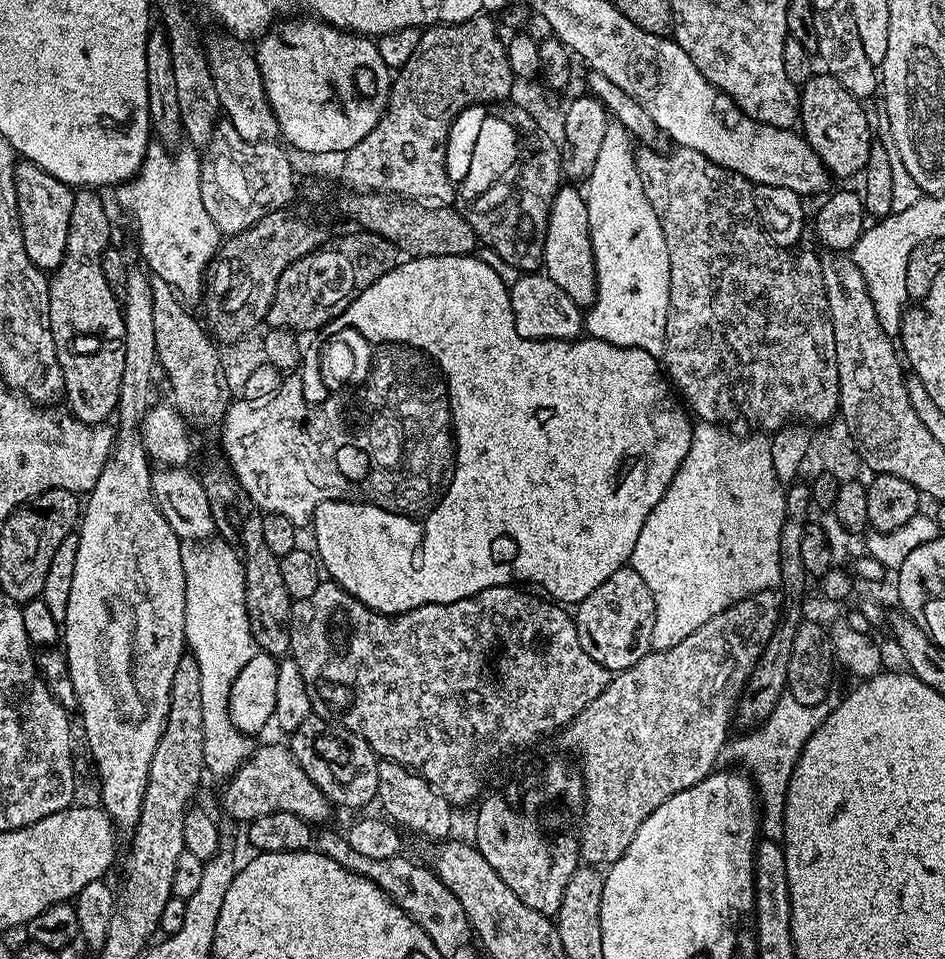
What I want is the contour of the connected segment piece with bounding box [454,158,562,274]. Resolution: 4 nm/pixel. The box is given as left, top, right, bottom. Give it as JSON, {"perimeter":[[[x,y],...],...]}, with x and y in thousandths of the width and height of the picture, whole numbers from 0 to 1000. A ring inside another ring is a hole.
{"perimeter":[[[580,167],[580,171],[565,171],[557,177],[557,184],[552,188],[552,202],[550,209],[542,209],[538,211],[538,217],[529,217],[529,219],[538,219],[542,223],[533,223],[533,221],[525,221],[525,219],[512,219],[510,211],[502,213],[502,215],[493,215],[491,211],[480,211],[488,225],[493,227],[493,231],[497,231],[497,236],[504,242],[505,251],[509,255],[512,254],[519,262],[525,263],[525,267],[529,271],[534,271],[542,279],[551,279],[549,283],[554,286],[563,286],[568,283],[576,274],[576,249],[578,248],[578,236],[580,235],[580,224],[582,223],[582,215],[584,214],[584,203],[587,202],[589,196],[595,192],[595,169],[586,169]],[[552,206],[559,206],[559,225],[548,229],[548,223],[544,223],[544,219],[552,219]],[[550,211],[548,217],[544,217]],[[506,223],[523,223],[523,225],[514,225],[508,227]],[[544,227],[544,236],[542,229]]]}

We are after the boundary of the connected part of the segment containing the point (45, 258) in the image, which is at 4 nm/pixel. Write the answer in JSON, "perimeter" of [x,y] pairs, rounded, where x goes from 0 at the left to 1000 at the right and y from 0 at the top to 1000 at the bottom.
{"perimeter":[[[21,169],[17,173],[17,201],[21,235],[28,252],[28,265],[32,265],[32,273],[36,273],[36,277],[43,282],[59,281],[70,265],[70,244],[74,240],[74,223],[78,219],[80,200],[75,192],[67,192],[61,186],[49,181],[49,177],[44,177],[39,171]]]}

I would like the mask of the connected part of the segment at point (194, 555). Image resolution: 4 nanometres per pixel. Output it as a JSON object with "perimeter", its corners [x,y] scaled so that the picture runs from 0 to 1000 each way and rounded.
{"perimeter":[[[234,561],[196,566],[190,577],[197,603],[195,665],[198,679],[206,686],[210,703],[214,705],[216,799],[221,806],[240,811],[269,783],[268,769],[253,763],[241,743],[248,709],[260,690],[273,681],[265,657],[265,644],[260,640],[258,585],[255,577]]]}

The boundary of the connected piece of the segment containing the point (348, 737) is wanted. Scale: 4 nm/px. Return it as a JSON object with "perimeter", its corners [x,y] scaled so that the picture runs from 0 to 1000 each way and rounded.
{"perimeter":[[[328,746],[315,761],[307,764],[309,788],[324,803],[328,815],[341,824],[357,844],[385,843],[399,833],[400,789],[382,767],[342,747]]]}

